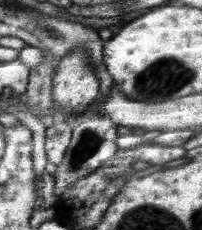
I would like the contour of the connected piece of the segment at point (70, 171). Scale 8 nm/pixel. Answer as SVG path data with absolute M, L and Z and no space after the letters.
M99 112L94 116L85 118L72 129L72 136L64 158L60 161L54 172L54 196L60 198L67 188L74 186L78 180L92 174L107 158L110 158L118 150L116 139L118 138L118 124L101 116Z

